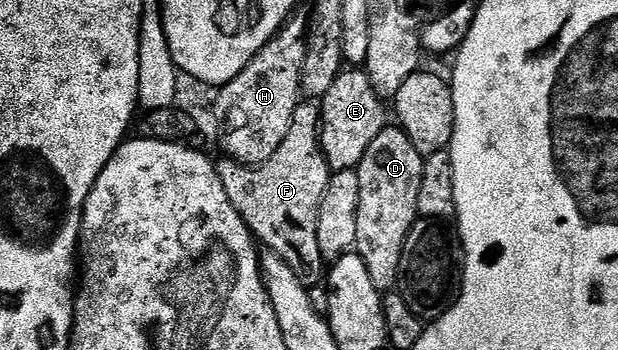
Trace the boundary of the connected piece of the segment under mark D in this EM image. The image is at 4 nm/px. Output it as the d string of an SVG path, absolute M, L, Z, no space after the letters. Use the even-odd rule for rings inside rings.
M387 126L380 134L376 134L376 142L368 146L364 158L356 169L360 178L360 206L356 214L356 251L368 266L368 274L372 274L372 282L383 294L389 293L399 283L406 239L413 230L414 223L420 219L418 199L423 163L424 157L417 152L408 134L398 126Z

